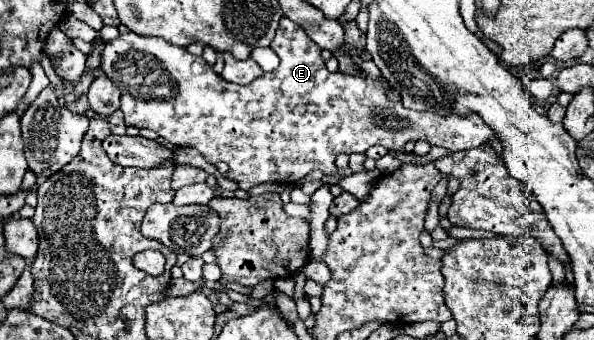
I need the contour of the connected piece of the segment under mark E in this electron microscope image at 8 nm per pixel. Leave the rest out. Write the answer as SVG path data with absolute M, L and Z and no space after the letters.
M285 16L279 22L277 36L271 42L271 50L279 54L279 68L273 72L265 72L261 78L253 80L247 86L239 86L225 82L201 56L193 56L191 52L187 52L187 48L173 46L161 38L145 38L127 32L111 42L105 42L101 70L121 90L121 110L125 114L125 124L155 130L161 138L175 146L195 148L209 164L227 162L229 170L225 178L233 180L245 192L265 182L295 184L311 170L321 170L325 176L335 174L337 154L365 152L373 144L381 144L387 150L397 150L409 140L427 140L451 152L459 152L497 138L493 128L489 128L475 112L469 112L467 116L439 116L427 110L407 110L401 104L389 102L385 96L385 88L371 76L329 72L321 58L321 48L305 34L301 26Z

